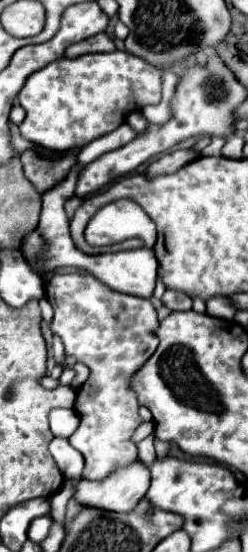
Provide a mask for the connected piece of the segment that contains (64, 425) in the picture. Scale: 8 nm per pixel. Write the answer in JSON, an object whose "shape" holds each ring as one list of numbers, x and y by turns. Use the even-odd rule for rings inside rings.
{"shape":[[63,408,53,410,49,414,49,422,51,422,51,432,57,438,69,438,79,426,79,418,75,410,63,410]]}

